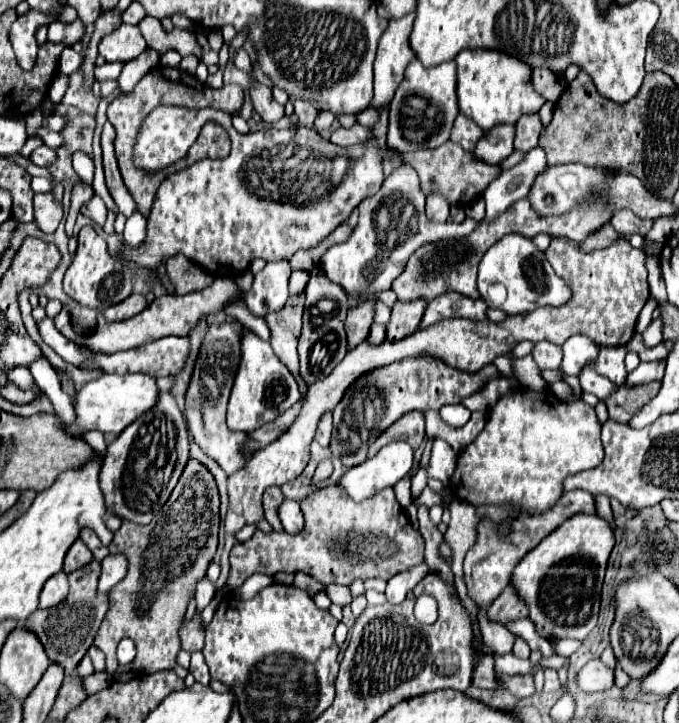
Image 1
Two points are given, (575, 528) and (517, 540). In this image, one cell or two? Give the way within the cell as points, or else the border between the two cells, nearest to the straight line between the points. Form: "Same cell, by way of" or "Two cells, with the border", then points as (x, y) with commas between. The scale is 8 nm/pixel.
Two cells, with the border (522, 559), (544, 537), (553, 533), (554, 529), (557, 529), (564, 521), (570, 520), (570, 517), (580, 513), (590, 515)

